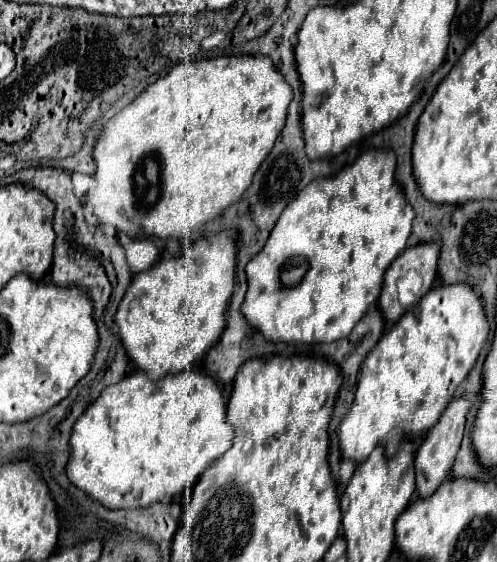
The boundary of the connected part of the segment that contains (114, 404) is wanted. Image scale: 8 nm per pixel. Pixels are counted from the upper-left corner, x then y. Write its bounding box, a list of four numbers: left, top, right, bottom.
[68,371,234,509]

